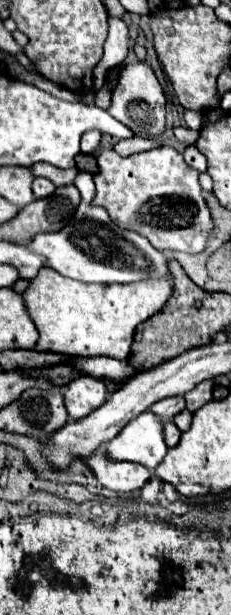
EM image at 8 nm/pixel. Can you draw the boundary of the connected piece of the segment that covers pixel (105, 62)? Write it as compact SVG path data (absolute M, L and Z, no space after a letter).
M110 16L108 18L108 38L104 44L104 58L94 68L94 90L102 88L108 70L122 64L126 54L128 54L128 26L122 20Z

